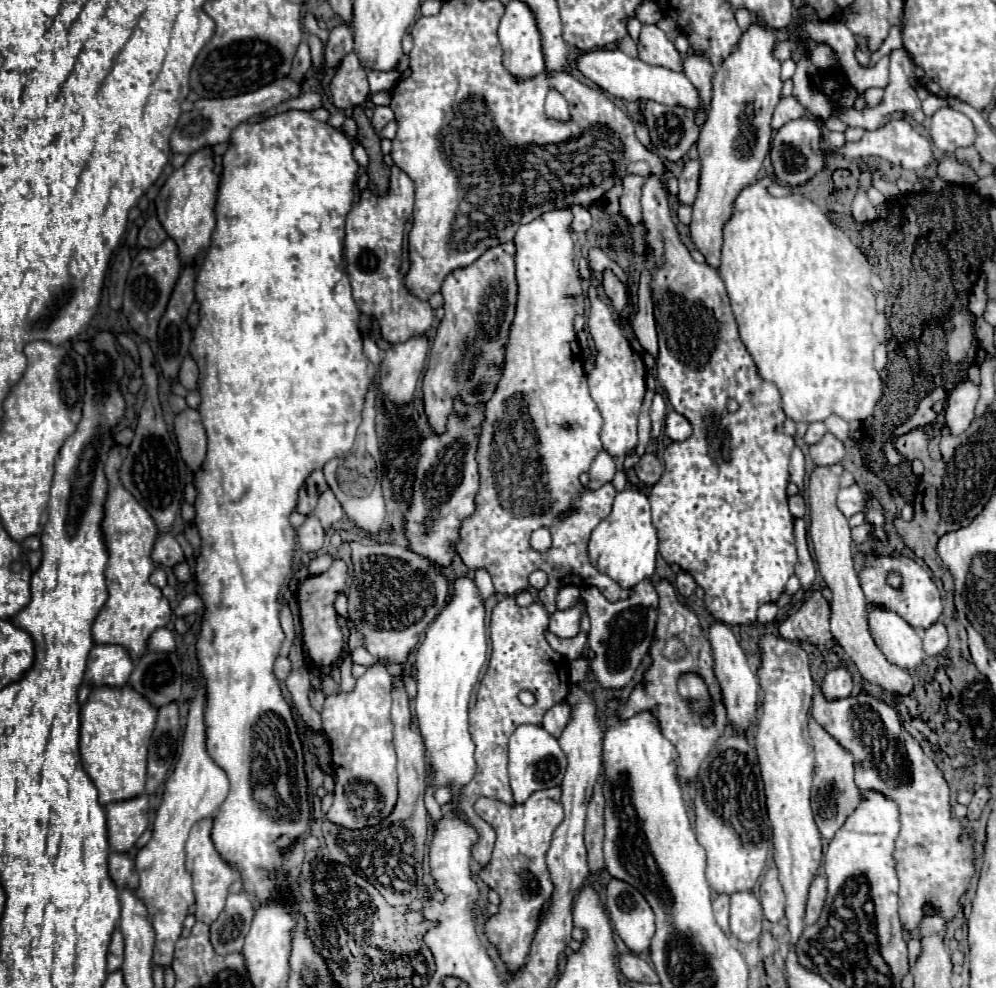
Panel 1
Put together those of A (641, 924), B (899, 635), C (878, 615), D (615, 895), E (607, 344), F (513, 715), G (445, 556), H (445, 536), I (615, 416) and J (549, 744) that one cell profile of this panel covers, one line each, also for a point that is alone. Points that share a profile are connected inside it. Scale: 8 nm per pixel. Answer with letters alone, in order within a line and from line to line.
A D
B C
E I
F
G H
J

